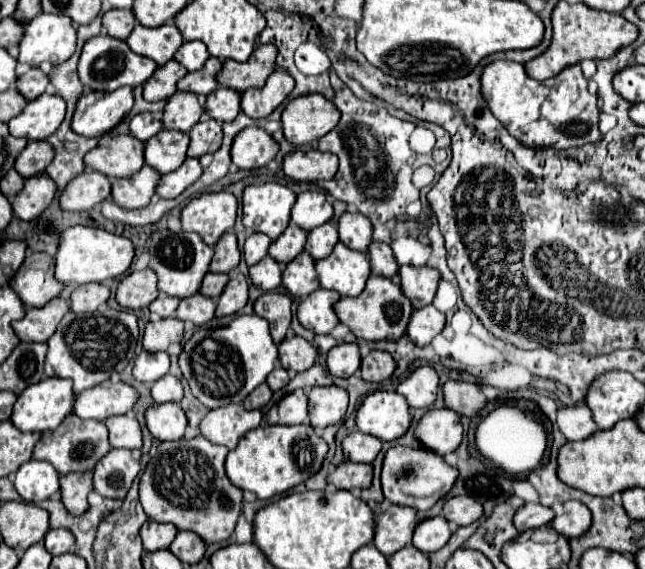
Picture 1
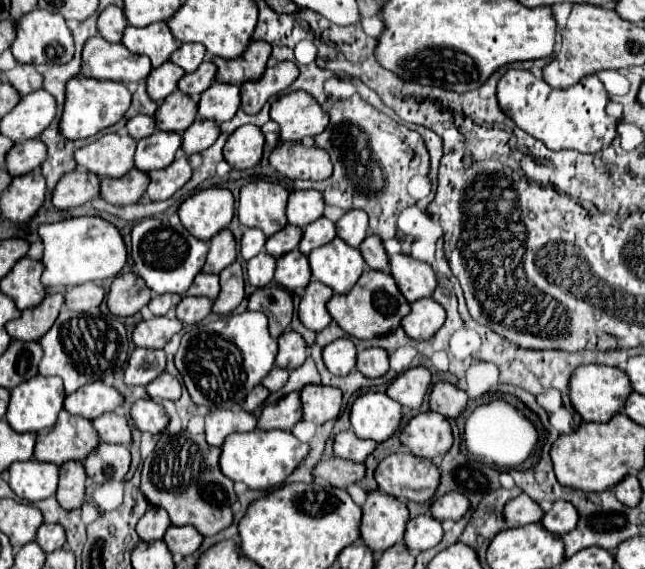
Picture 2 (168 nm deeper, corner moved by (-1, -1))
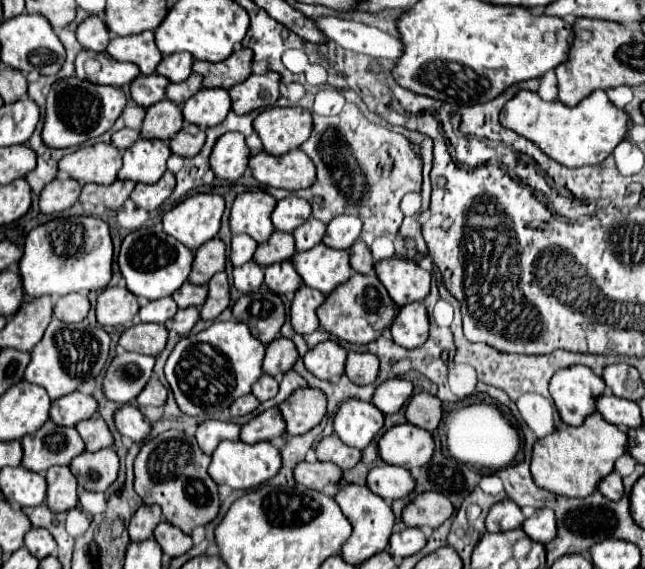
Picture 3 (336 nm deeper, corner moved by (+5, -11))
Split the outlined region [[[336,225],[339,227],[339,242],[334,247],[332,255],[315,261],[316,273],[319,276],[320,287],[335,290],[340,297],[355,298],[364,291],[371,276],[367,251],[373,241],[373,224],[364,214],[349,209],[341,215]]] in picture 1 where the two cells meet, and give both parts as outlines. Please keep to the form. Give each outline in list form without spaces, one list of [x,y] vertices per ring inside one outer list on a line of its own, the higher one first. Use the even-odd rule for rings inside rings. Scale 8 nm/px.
[[[349,209],[336,223],[339,227],[339,241],[347,248],[367,253],[373,239],[373,224],[367,216],[357,210]]]
[[[342,241],[334,247],[332,255],[315,261],[320,287],[335,290],[340,297],[360,296],[371,276],[367,253],[347,248]]]

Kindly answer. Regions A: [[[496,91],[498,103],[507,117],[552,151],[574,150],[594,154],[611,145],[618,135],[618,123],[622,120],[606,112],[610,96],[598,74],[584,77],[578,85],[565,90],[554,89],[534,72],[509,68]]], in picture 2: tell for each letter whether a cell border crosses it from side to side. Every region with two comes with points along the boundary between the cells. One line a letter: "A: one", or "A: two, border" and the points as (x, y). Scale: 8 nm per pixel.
A: one

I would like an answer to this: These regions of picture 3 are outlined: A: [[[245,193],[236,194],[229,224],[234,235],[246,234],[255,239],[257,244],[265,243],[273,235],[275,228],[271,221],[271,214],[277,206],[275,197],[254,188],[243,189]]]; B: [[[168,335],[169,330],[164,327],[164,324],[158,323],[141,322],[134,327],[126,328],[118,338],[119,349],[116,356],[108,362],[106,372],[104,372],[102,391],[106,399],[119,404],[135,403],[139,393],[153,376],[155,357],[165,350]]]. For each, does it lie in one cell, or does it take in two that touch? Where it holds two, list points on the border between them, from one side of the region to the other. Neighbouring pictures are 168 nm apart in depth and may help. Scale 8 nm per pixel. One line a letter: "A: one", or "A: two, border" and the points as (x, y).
A: one
B: two, border (119, 349), (149, 354), (154, 357)

